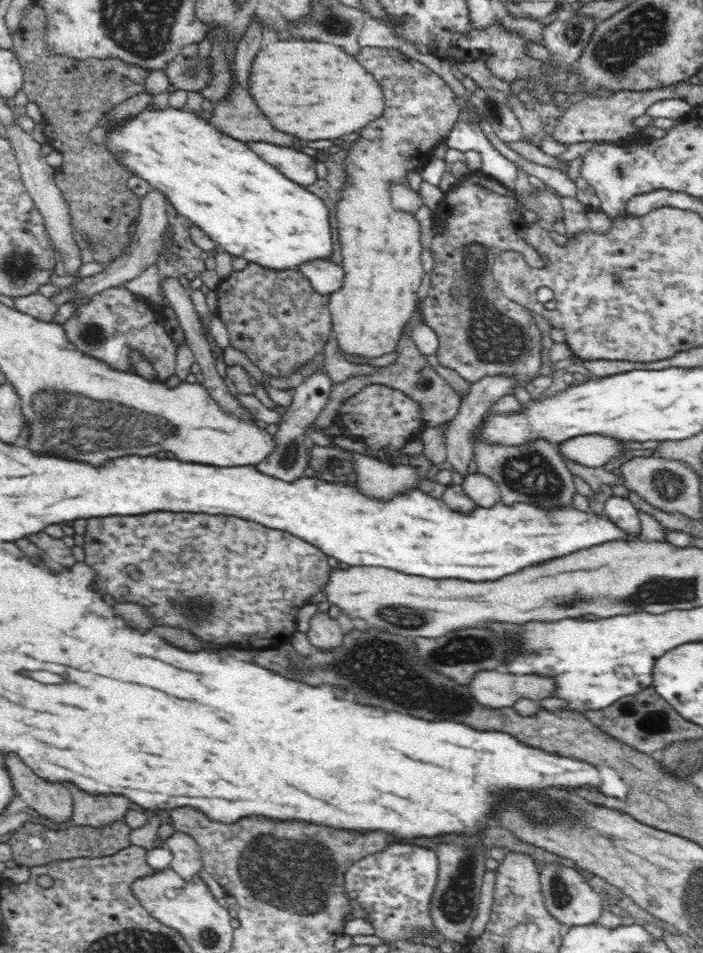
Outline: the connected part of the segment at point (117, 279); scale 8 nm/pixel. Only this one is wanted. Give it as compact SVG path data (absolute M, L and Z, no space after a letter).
M152 189L150 194L146 194L142 200L139 200L141 205L140 215L137 216L133 230L133 241L127 250L126 257L116 258L115 262L109 264L106 272L100 272L95 276L83 278L76 284L68 288L60 288L56 294L48 296L52 303L60 306L68 302L73 302L80 298L92 298L96 293L110 288L110 286L122 286L128 280L134 280L141 276L150 266L156 265L158 257L164 252L164 234L166 234L166 226L169 225L166 217L166 198L158 190Z

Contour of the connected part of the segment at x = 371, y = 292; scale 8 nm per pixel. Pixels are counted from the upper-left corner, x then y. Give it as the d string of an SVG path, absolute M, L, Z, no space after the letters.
M362 46L358 50L358 56L354 58L380 82L386 102L384 114L376 118L376 122L370 122L368 126L364 126L364 130L360 130L358 144L351 144L344 160L349 182L343 191L343 198L336 204L336 218L342 256L341 268L346 274L346 280L344 285L328 296L332 312L330 328L334 330L336 340L346 354L378 358L396 348L403 328L412 317L417 290L422 285L424 276L420 258L424 249L420 240L420 223L414 213L393 209L392 194L389 194L389 190L392 185L409 186L407 175L422 172L426 163L434 157L436 146L445 143L450 131L454 130L460 105L457 104L458 96L438 74L397 48Z

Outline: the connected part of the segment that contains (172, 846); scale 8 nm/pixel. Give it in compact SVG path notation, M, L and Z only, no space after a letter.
M175 831L162 842L172 852L171 868L184 880L192 880L202 870L203 856L200 845L188 833Z

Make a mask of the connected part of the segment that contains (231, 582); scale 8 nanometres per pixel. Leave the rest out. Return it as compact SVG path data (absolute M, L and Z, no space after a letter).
M152 511L141 515L112 515L107 517L94 517L87 519L87 527L83 534L86 565L94 570L94 580L92 580L92 590L105 594L106 599L112 602L125 602L139 604L144 610L152 612L154 624L158 626L174 626L174 628L190 628L198 640L206 642L216 642L216 644L240 644L244 648L252 646L266 649L272 640L289 641L294 632L296 632L296 621L299 611L309 602L313 596L312 588L317 588L322 580L329 577L328 555L320 552L312 543L306 542L288 531L279 531L276 529L262 526L258 522L252 522L250 519L241 519L232 515L217 514L209 515L204 513L183 513L172 511Z

